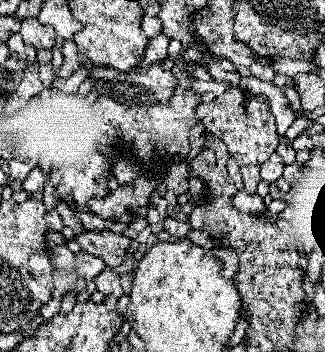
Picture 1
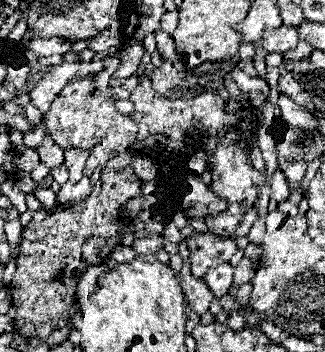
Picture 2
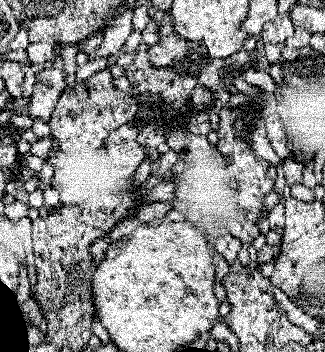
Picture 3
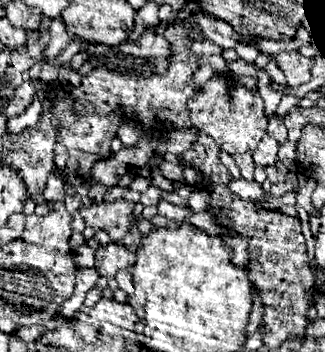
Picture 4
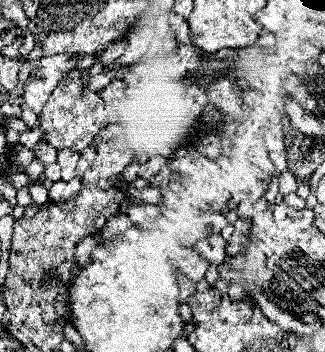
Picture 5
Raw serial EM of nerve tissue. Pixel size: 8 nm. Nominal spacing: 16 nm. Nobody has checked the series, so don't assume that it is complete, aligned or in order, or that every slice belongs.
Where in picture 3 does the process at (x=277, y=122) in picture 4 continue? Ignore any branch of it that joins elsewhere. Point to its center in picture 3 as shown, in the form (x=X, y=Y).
(x=40, y=147)

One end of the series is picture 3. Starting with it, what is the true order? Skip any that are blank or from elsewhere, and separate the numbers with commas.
3, 5, 2, 1, 4

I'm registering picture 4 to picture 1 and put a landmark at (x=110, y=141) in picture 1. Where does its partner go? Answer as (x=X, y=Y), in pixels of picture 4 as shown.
(x=112, y=106)

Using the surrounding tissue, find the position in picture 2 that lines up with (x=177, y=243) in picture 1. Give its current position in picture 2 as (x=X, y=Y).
(x=146, y=262)

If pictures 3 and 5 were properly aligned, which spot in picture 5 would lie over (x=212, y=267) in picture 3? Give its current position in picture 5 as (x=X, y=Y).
(x=176, y=286)

